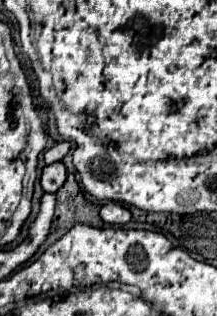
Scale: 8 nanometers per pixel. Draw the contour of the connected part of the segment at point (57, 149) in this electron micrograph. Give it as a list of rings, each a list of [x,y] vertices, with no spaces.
[[[69,141],[55,143],[49,151],[45,151],[45,163],[57,163],[57,161],[61,161],[69,153],[69,149],[71,149]]]

